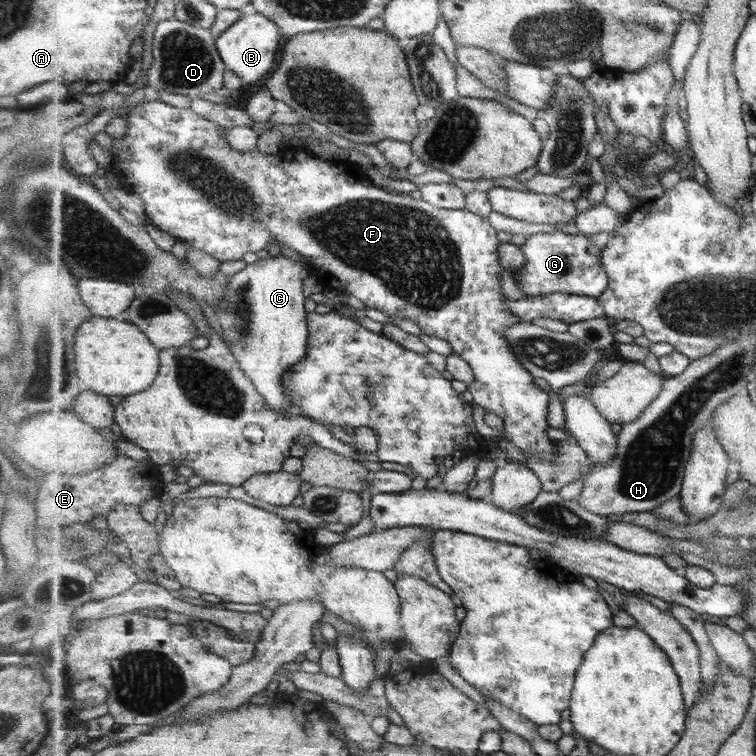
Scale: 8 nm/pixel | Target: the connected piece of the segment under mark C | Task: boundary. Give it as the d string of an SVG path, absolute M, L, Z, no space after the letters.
M284 255L259 259L256 263L247 265L241 273L228 277L222 300L218 308L215 308L215 317L223 328L223 336L231 343L230 348L240 367L248 374L271 410L277 414L298 414L297 406L294 406L292 398L284 390L284 374L308 354L310 332L308 313L305 310L308 296L303 292L305 282L302 282L308 275L302 263Z

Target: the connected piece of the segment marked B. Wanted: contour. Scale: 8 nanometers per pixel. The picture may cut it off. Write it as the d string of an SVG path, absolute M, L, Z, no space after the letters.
M255 11L250 15L244 14L239 22L236 22L229 30L226 30L216 40L216 47L229 70L237 73L245 83L260 84L273 72L279 61L277 52L281 48L281 31L280 26L273 22L273 19Z

